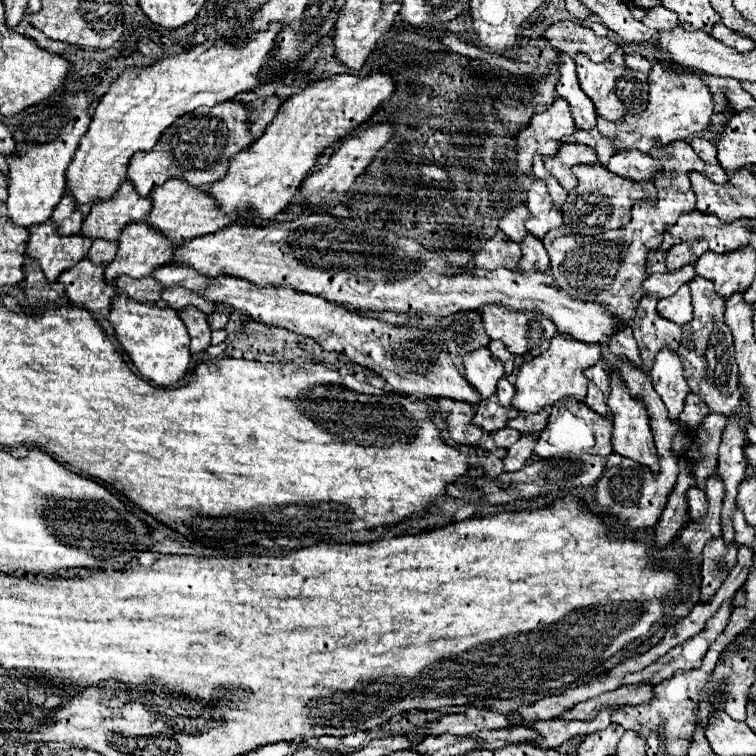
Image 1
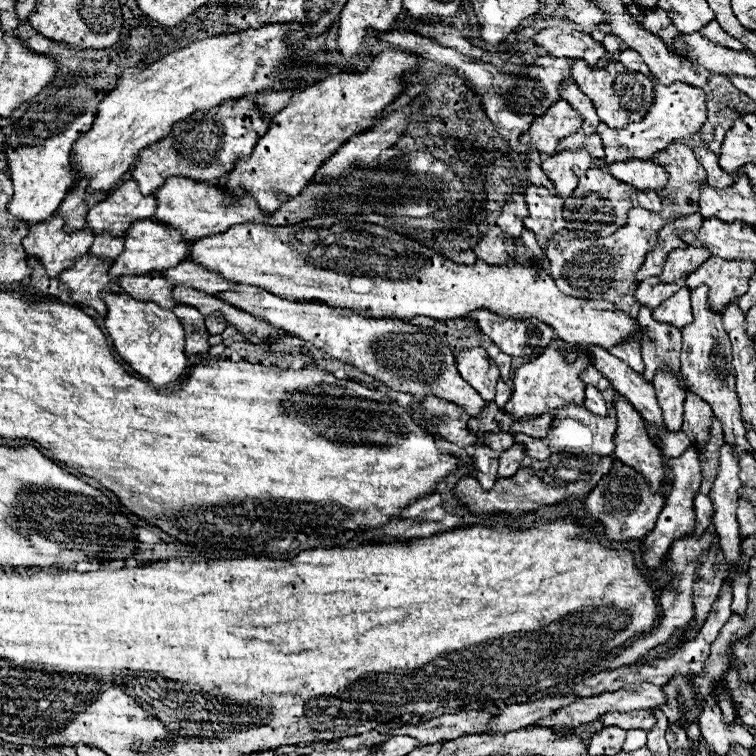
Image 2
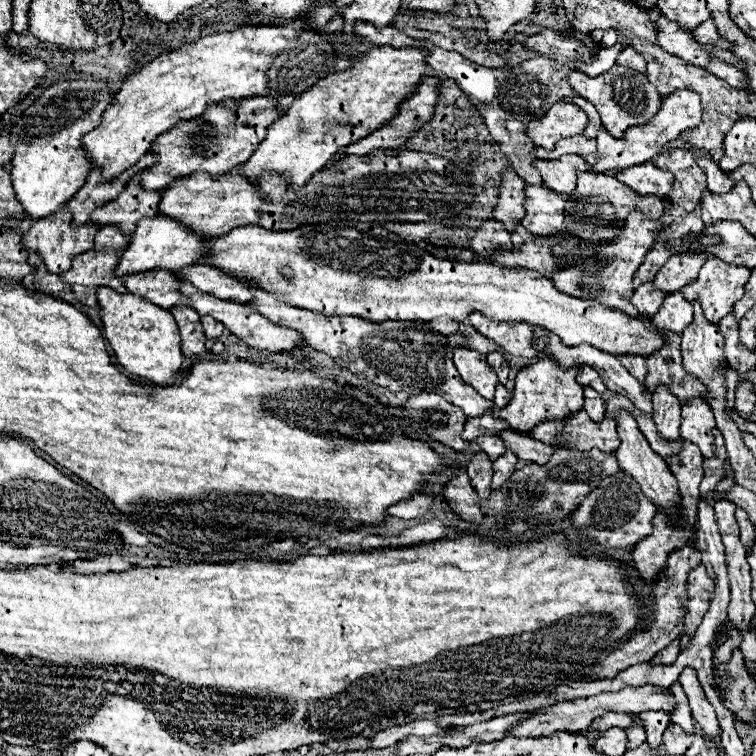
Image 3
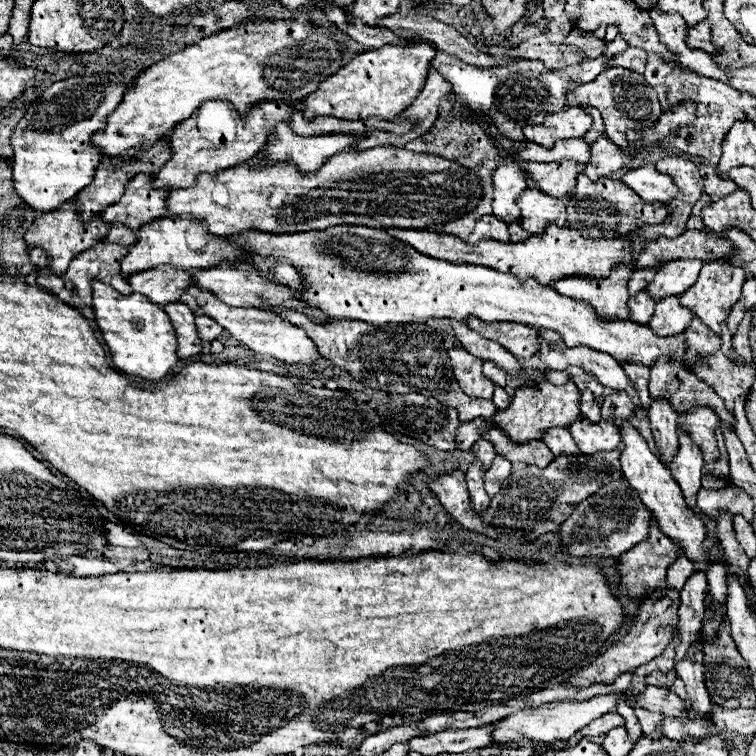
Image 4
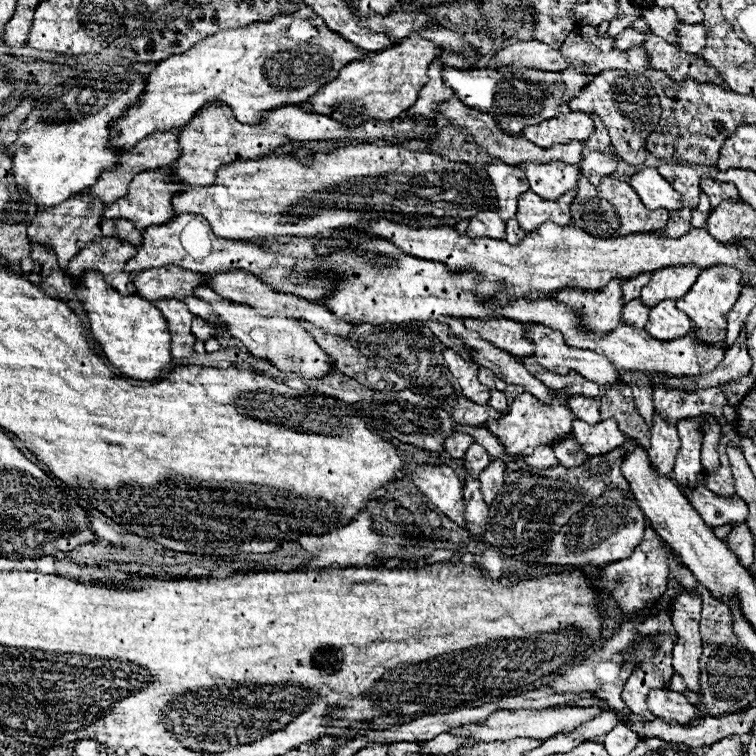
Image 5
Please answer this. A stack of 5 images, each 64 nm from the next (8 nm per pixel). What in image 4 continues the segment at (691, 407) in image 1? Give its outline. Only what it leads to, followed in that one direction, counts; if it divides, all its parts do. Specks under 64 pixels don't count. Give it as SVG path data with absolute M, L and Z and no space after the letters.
M697 406L690 408L678 418L680 428L700 446L704 460L714 462L718 460L715 431L718 428L718 416L711 408Z

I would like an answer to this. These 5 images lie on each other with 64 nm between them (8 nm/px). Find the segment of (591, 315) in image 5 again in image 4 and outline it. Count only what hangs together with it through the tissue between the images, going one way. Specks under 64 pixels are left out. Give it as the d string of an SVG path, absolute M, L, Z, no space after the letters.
M616 264L606 278L566 276L552 282L552 288L574 300L588 300L600 316L628 318L628 280L634 268L630 264Z

